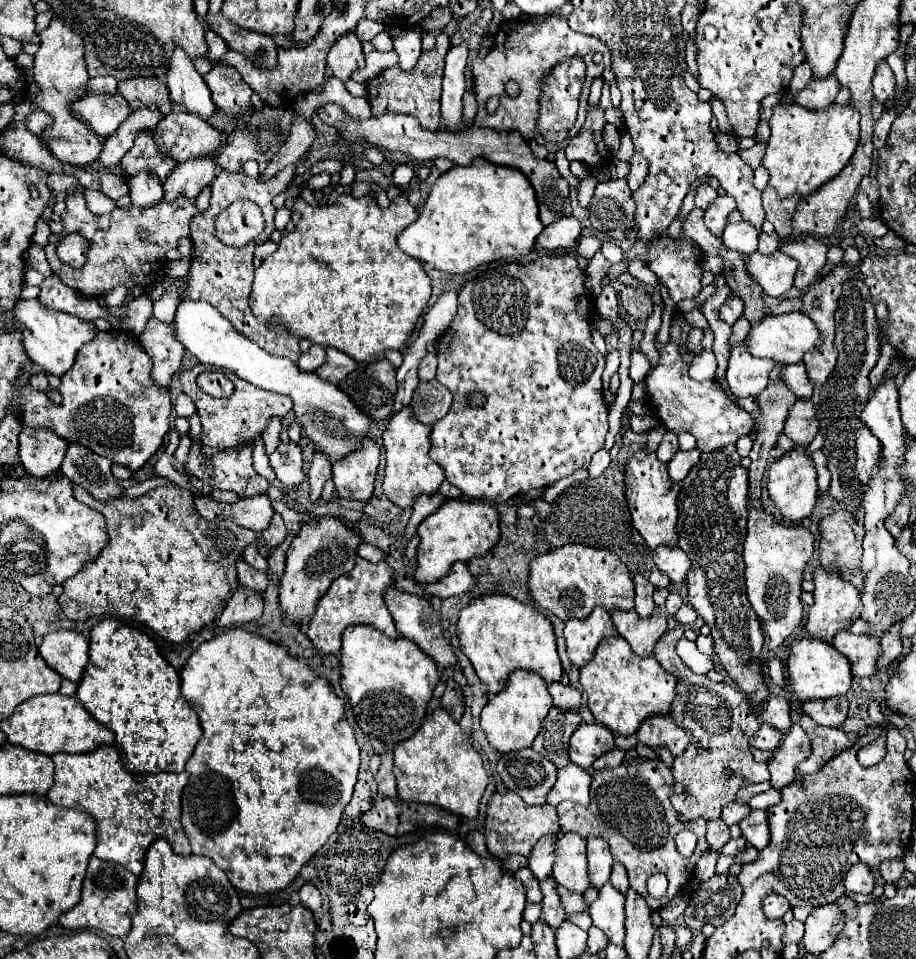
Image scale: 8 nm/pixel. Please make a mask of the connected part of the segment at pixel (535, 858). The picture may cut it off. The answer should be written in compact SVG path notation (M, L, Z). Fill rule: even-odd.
M561 833L541 837L541 841L533 847L533 853L529 857L529 869L535 873L537 879L545 879L551 875L553 863L555 863L555 845Z

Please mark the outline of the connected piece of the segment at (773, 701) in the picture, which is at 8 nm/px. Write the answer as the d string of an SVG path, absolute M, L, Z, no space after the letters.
M781 695L771 697L765 711L761 713L761 721L769 723L769 725L773 725L773 727L777 727L781 731L789 731L789 727L793 725L789 711L791 711L791 707L789 707L785 697L781 697Z

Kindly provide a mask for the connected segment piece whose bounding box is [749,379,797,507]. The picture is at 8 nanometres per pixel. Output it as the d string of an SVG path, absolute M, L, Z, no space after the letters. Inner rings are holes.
M771 379L769 389L765 389L765 393L761 393L761 397L757 397L759 403L759 417L755 419L755 441L753 441L753 449L749 453L751 457L751 467L749 467L749 505L753 507L761 507L761 479L765 473L765 467L769 463L769 451L773 449L779 433L783 431L783 423L787 419L789 407L795 403L795 395L791 389L785 387L785 383L781 379Z

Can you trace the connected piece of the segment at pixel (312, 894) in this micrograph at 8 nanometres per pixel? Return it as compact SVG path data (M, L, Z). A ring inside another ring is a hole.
M305 883L299 891L299 897L301 897L301 903L305 907L309 907L311 911L317 911L321 907L321 895L319 895L319 889L313 885L313 883Z

